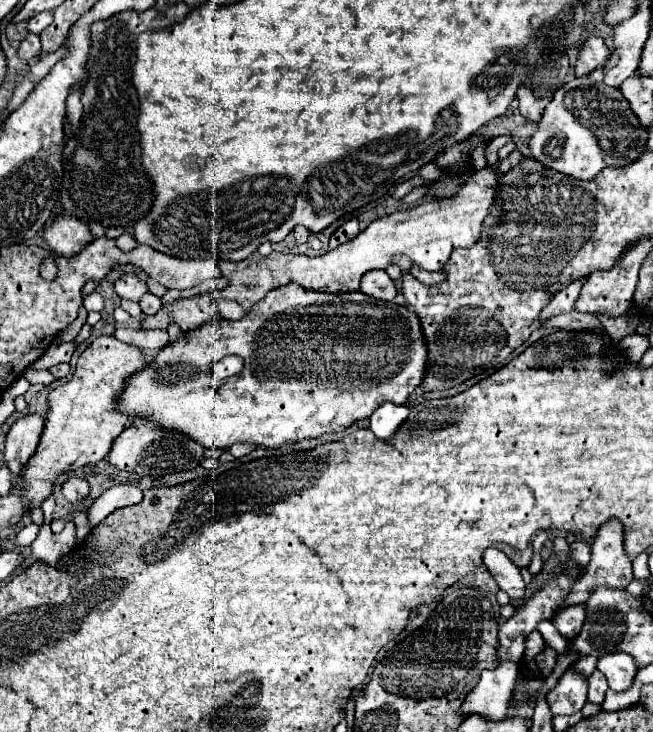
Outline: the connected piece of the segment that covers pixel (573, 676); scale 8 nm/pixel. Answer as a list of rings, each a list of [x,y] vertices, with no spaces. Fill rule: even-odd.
[[[565,672],[557,686],[547,692],[547,704],[553,716],[557,714],[575,714],[587,702],[587,680],[577,672]]]

